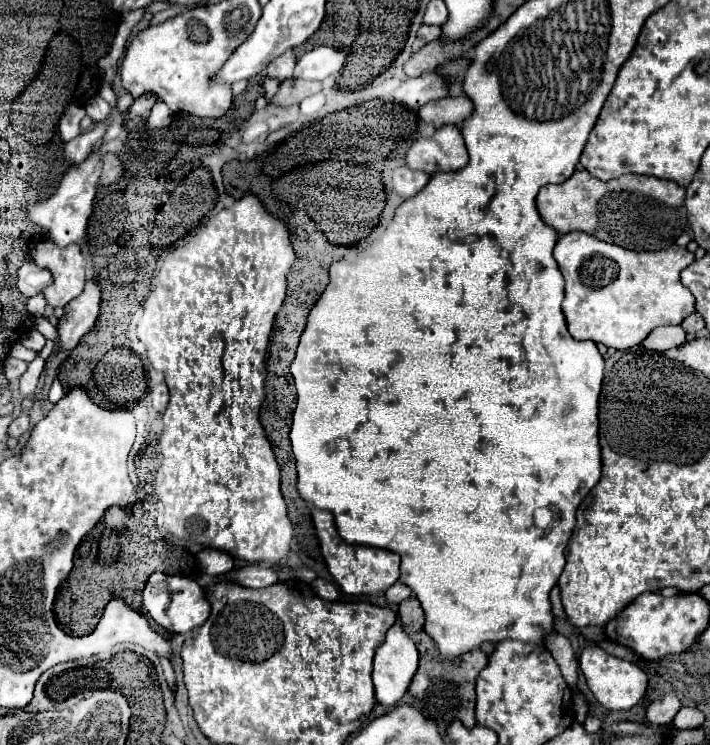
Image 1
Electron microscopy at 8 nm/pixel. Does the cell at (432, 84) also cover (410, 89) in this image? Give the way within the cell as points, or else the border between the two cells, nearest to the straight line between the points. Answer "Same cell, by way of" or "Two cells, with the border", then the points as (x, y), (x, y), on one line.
Same cell, by way of (421, 84)

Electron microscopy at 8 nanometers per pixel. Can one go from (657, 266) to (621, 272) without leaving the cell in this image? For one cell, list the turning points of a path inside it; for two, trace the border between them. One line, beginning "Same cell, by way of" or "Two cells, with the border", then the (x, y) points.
Same cell, by way of (639, 270)

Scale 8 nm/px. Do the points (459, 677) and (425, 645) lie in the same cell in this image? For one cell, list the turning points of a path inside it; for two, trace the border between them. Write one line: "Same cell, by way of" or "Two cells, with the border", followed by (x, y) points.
Same cell, by way of (448, 673), (432, 649)

